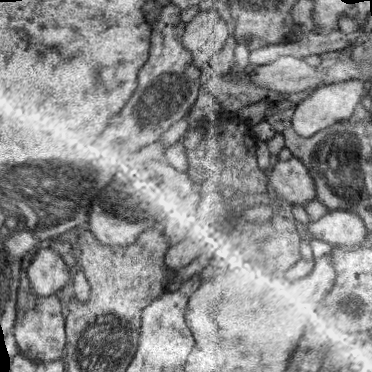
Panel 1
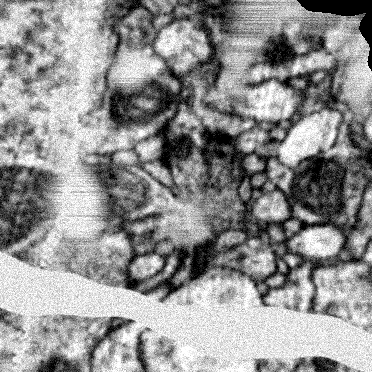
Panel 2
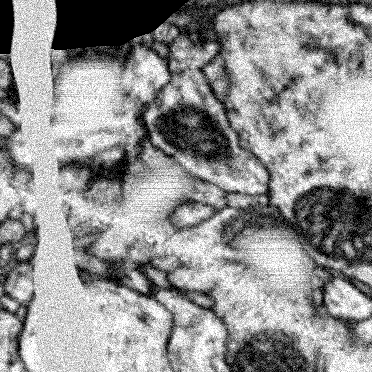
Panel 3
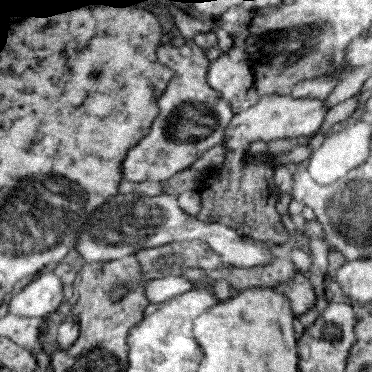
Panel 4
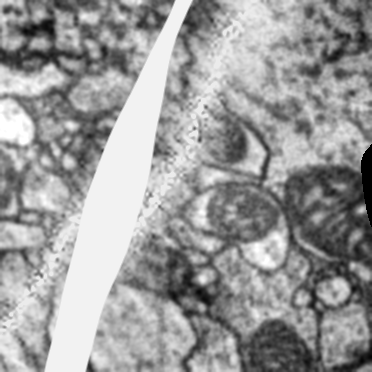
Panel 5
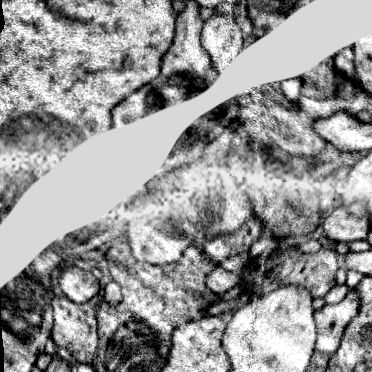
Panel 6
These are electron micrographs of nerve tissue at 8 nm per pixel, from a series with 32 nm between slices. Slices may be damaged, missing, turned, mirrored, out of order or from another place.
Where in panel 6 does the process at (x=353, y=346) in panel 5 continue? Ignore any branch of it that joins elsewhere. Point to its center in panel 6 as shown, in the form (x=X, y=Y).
(x=76, y=331)

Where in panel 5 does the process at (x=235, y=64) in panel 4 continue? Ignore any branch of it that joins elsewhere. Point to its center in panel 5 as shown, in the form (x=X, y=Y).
(x=143, y=47)

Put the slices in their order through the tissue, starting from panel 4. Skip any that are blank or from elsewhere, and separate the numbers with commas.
4, 3, 2, 1, 6, 5

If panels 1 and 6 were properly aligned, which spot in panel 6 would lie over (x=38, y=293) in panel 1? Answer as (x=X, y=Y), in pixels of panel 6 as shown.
(x=71, y=301)

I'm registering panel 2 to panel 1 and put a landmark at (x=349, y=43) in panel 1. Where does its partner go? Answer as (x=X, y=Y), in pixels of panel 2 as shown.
(x=332, y=65)

